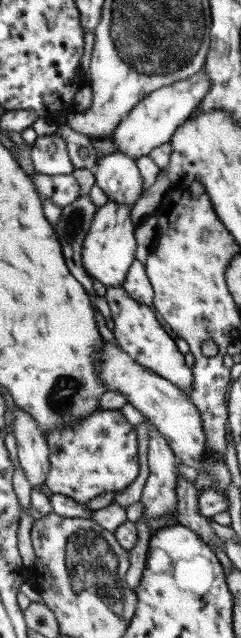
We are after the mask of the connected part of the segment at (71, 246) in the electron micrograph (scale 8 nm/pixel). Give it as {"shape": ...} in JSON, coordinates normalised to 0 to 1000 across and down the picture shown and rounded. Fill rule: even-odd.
{"shape":[[[349,304],[257,328],[257,337],[228,361],[261,382],[261,395],[278,403],[282,418],[382,469],[382,481],[398,487],[407,519],[415,519],[423,531],[481,536],[473,524],[444,516],[432,497],[394,480],[398,453],[390,453],[390,444],[373,437],[378,431],[344,414],[349,379],[407,329],[411,324],[382,318],[373,307]]]}

